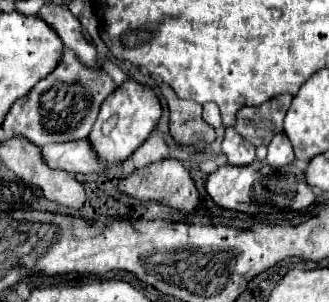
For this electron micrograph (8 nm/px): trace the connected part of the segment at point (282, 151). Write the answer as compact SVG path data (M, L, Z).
M284 132L276 134L272 138L272 142L268 144L266 164L272 166L274 170L280 170L280 168L292 164L292 160L294 160L294 152L292 152L292 146L290 146L288 136L284 136Z

